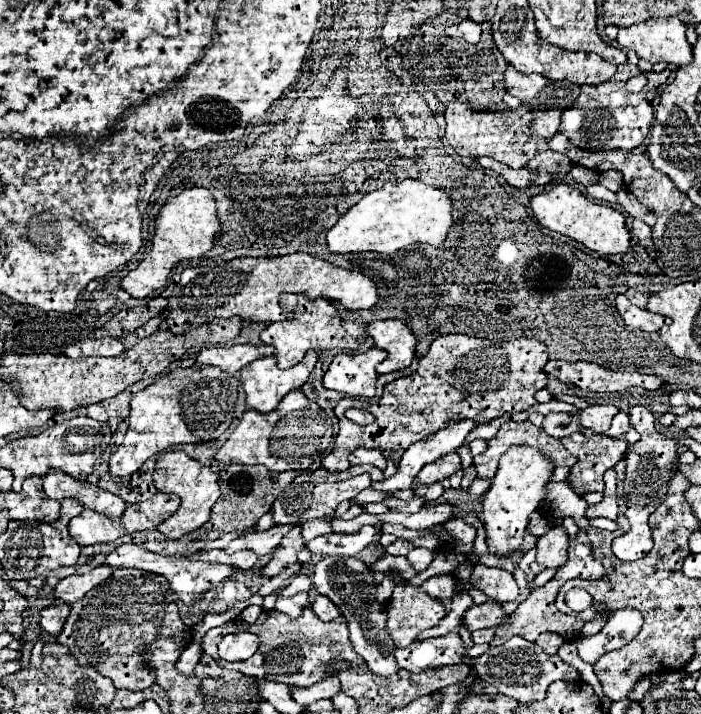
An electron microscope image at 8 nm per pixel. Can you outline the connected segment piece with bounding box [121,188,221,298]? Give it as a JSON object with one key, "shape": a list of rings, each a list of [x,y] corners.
{"shape":[[[187,188],[179,196],[169,198],[155,218],[155,236],[151,252],[143,258],[143,262],[137,264],[135,270],[131,270],[121,280],[121,288],[133,298],[151,296],[155,290],[167,284],[169,272],[177,262],[201,258],[207,250],[211,250],[219,230],[221,228],[215,216],[215,200],[207,188]]]}

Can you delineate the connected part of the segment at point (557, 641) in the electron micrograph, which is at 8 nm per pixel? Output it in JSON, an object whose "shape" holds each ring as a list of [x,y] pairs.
{"shape":[[[543,632],[543,634],[539,634],[539,638],[537,638],[537,644],[539,644],[547,654],[555,654],[563,642],[565,642],[563,636],[553,634],[553,632]]]}

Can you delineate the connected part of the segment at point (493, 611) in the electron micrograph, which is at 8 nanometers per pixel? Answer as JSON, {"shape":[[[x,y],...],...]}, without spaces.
{"shape":[[[499,602],[473,604],[463,616],[463,624],[471,632],[481,630],[481,628],[497,628],[499,624],[507,624],[507,620],[509,620],[509,614],[505,614]]]}

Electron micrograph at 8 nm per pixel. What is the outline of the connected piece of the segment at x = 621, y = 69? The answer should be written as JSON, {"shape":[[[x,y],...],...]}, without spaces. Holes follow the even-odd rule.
{"shape":[[[625,62],[617,66],[617,72],[611,80],[599,84],[599,86],[581,86],[581,94],[589,94],[589,108],[581,108],[579,104],[567,108],[561,116],[559,132],[567,136],[575,146],[583,150],[633,150],[643,144],[645,136],[649,134],[649,126],[653,120],[653,106],[647,102],[647,92],[651,88],[657,88],[667,82],[669,70],[665,72],[645,72],[647,86],[639,94],[627,94],[623,90],[625,82],[631,76],[643,74],[637,66]],[[589,110],[589,114],[587,114]]]}

